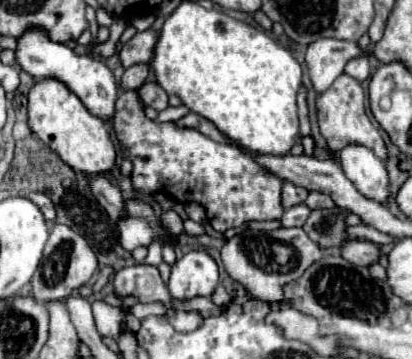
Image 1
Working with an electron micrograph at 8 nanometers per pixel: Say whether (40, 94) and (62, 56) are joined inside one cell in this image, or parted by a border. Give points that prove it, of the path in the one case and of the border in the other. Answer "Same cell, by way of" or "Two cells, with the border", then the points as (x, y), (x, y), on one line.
Two cells, with the border (37, 81), (45, 79), (61, 81), (81, 99), (83, 105), (93, 115), (109, 121)

